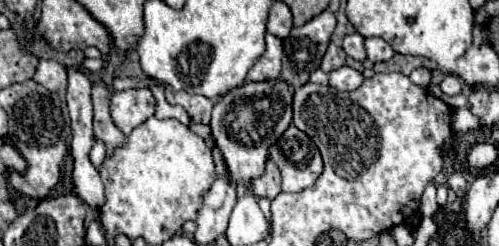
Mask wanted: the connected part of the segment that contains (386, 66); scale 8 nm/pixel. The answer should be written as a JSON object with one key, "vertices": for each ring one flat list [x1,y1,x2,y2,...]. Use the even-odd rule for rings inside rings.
{"vertices":[[395,54,391,60,387,62,377,62,373,66,375,72,383,72,383,74,389,74,389,72,399,72,399,74,405,74,409,76,415,68,427,68,427,70,437,70,439,66,427,58,415,58,415,56,403,56,403,54]]}

